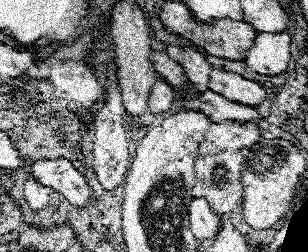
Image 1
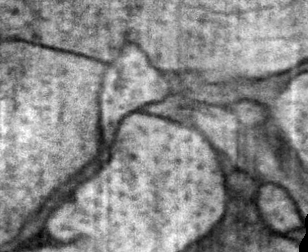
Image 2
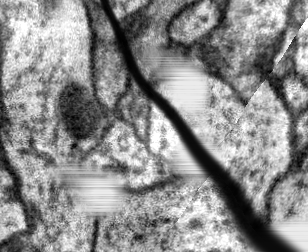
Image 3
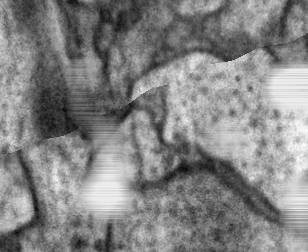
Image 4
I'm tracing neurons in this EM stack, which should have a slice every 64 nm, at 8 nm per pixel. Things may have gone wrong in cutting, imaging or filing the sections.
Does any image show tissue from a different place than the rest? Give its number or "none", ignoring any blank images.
1

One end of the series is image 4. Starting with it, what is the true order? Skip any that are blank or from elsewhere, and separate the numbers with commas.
4, 3, 2

